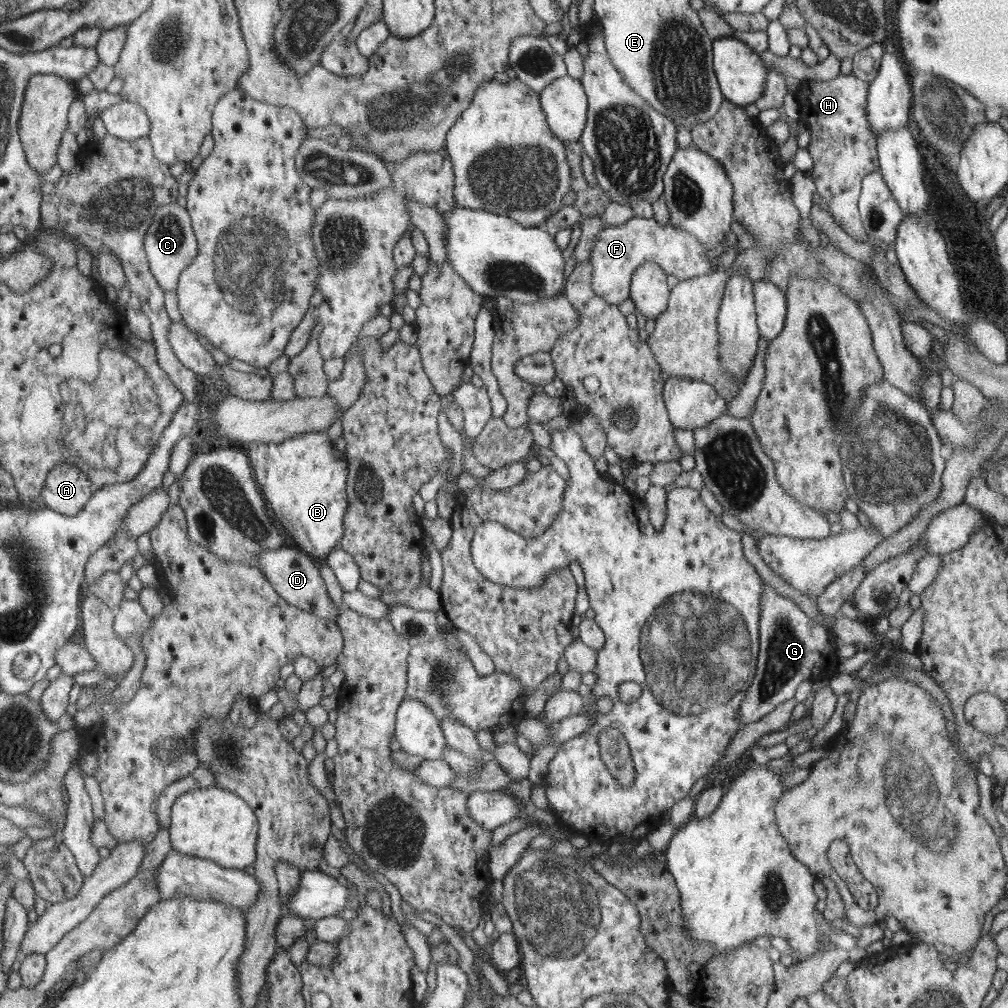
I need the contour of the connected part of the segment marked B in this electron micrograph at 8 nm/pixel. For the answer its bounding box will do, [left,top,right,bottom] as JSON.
[244,431,350,562]

